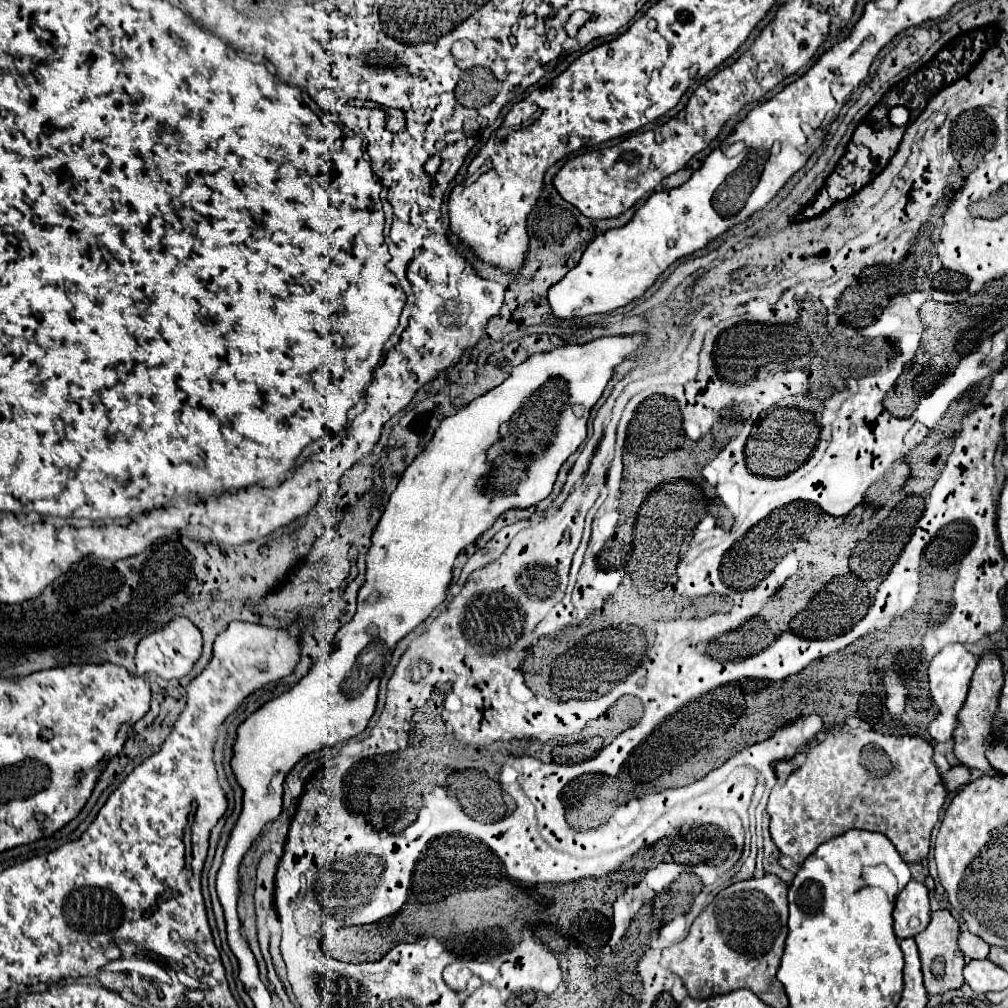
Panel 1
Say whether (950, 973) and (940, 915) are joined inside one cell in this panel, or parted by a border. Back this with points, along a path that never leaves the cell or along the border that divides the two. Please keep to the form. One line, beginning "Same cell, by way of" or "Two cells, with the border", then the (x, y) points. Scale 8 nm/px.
Same cell, by way of (948, 944)

